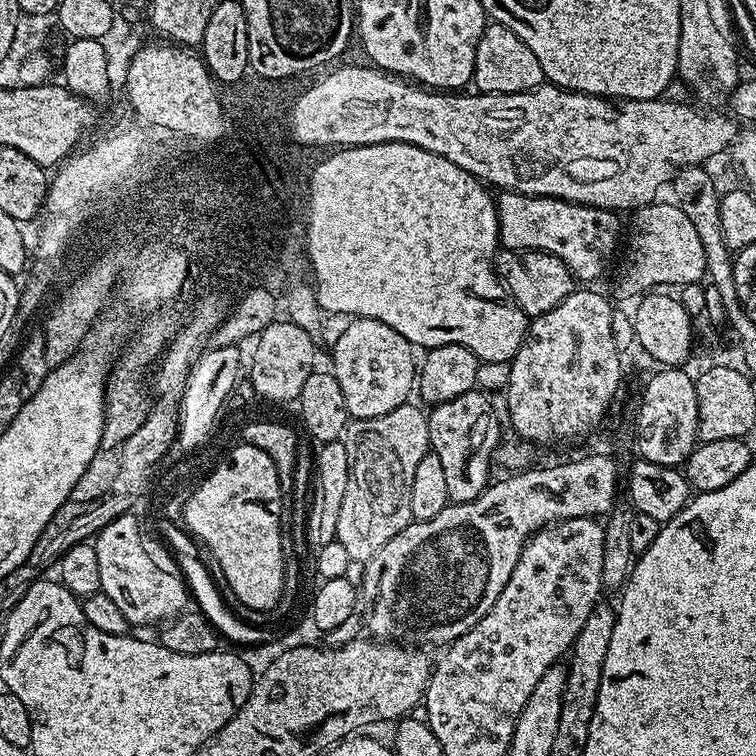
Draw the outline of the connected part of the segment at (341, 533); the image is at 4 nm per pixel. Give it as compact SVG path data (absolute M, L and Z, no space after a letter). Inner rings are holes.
M403 404L378 418L352 420L344 429L342 439L350 462L350 482L346 482L342 510L338 510L335 540L342 542L349 560L371 560L390 538L413 523L410 486L418 462L430 450L428 417L423 407L415 408L414 404Z

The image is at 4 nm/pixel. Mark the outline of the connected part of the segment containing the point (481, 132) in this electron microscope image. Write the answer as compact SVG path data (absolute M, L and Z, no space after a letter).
M358 66L333 67L329 76L321 78L317 84L312 84L292 104L292 113L288 116L288 128L292 131L291 139L301 146L313 146L317 144L324 150L332 150L337 146L359 146L361 144L413 144L422 150L430 150L450 162L454 166L462 166L471 176L483 180L485 185L497 184L497 189L506 192L517 192L527 196L549 196L550 198L562 198L575 204L585 204L595 208L610 208L621 210L628 208L635 210L645 204L653 203L657 199L656 191L667 185L672 177L681 168L690 168L703 165L704 160L716 156L719 152L727 153L736 141L738 135L737 121L731 115L720 110L705 110L703 107L691 108L688 104L675 104L669 98L657 98L654 100L614 100L606 96L591 96L581 92L570 92L567 88L558 88L547 82L529 92L515 92L514 94L471 94L472 96L460 96L464 94L445 94L440 90L425 90L415 83L404 78L397 78L392 74L385 74L375 66L359 68Z

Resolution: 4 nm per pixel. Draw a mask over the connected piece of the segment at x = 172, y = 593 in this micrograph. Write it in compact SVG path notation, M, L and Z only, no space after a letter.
M135 515L120 516L101 529L94 538L98 554L98 574L100 575L100 591L106 593L111 601L122 610L129 625L156 624L167 622L174 616L179 616L190 604L188 585L181 573L179 564L170 555L167 547L152 544L144 537L140 524Z

